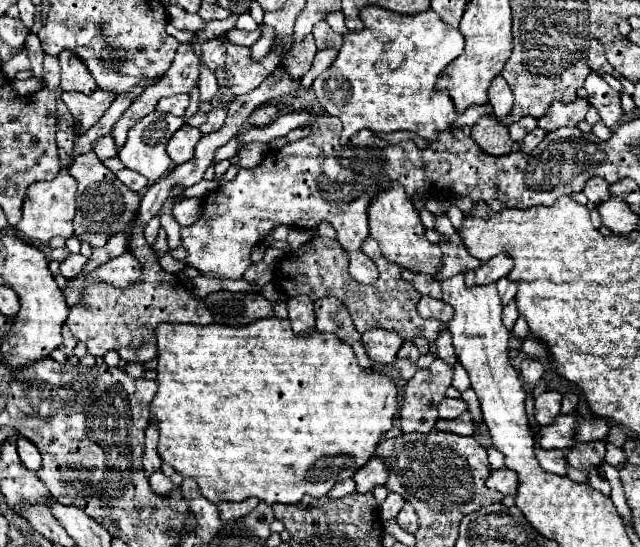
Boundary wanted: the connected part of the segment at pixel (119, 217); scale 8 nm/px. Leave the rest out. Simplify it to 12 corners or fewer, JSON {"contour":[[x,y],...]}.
{"contour":[[94,155],[76,157],[74,233],[92,247],[122,231],[140,195]]}

